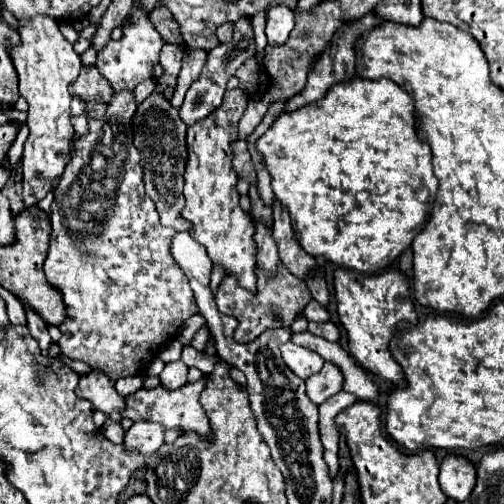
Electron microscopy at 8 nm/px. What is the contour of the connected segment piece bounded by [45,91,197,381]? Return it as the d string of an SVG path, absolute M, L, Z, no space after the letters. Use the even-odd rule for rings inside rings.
M127 91L125 93L115 93L113 99L109 101L105 117L99 119L99 121L91 119L89 121L89 133L75 141L75 153L73 153L69 165L65 167L61 183L55 187L55 199L53 199L53 205L51 205L51 227L53 227L53 231L51 231L49 255L47 255L47 261L45 261L47 281L63 293L63 299L65 299L65 305L67 305L67 317L59 325L59 329L63 333L61 339L59 339L61 353L65 357L73 359L73 361L83 361L83 363L91 365L93 369L105 371L111 381L117 381L121 377L141 375L145 371L145 367L157 355L157 347L155 347L153 341L171 339L171 329L169 327L181 327L193 313L197 313L197 305L195 305L195 297L193 297L193 291L189 287L189 281L187 281L185 273L181 273L179 265L173 261L173 257L169 253L171 237L175 235L175 231L169 229L169 227L163 227L159 223L159 215L155 211L155 205L145 195L145 189L143 189L143 171L141 171L141 165L139 165L139 153L133 147L133 129L131 129L131 117L133 117L135 109L137 109L137 103L135 103L133 93L127 93Z

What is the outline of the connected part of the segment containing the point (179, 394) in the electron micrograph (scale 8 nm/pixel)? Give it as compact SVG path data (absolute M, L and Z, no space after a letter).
M203 375L201 381L187 383L179 389L175 389L175 391L167 391L161 385L155 387L155 389L139 389L137 393L133 393L125 399L127 409L123 411L123 417L129 417L131 421L161 423L163 429L179 429L181 433L197 433L197 435L203 435L203 437L211 437L209 417L199 403L201 389L205 389L205 379L207 379L207 375Z

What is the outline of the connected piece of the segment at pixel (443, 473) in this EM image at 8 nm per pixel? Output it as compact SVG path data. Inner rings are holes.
M445 455L439 471L443 493L455 501L467 501L475 487L475 465L461 455Z

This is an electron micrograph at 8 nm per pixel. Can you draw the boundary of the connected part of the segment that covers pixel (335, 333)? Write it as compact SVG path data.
M331 321L327 323L309 323L309 333L313 335L319 335L319 337L325 337L327 341L337 341L339 339L339 327Z

